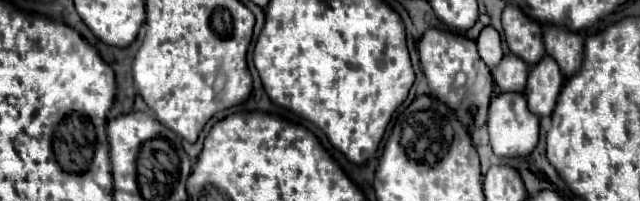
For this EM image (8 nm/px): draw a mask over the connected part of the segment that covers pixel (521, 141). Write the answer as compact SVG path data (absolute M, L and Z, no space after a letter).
M503 92L495 96L489 104L489 118L487 118L487 130L491 138L491 148L497 156L527 156L533 152L539 140L539 118L529 112L527 100L519 92Z

